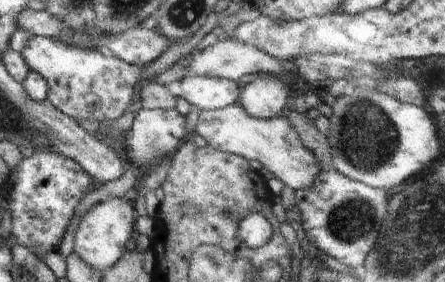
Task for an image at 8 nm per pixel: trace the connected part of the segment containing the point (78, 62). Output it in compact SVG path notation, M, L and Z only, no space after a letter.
M34 35L28 39L27 45L21 50L27 66L38 72L49 86L47 101L52 103L61 113L74 117L77 121L92 119L104 123L118 118L133 102L134 86L140 81L142 69L140 65L131 65L110 54L102 54L98 50L88 50L62 44L55 38Z

